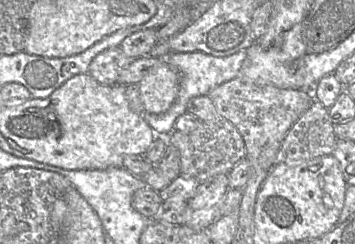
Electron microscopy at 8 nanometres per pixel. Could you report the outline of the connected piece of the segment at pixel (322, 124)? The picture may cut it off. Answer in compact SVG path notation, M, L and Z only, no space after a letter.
M314 101L311 107L292 125L285 136L277 154L276 163L297 163L312 158L333 155L337 137L329 111L320 101Z

